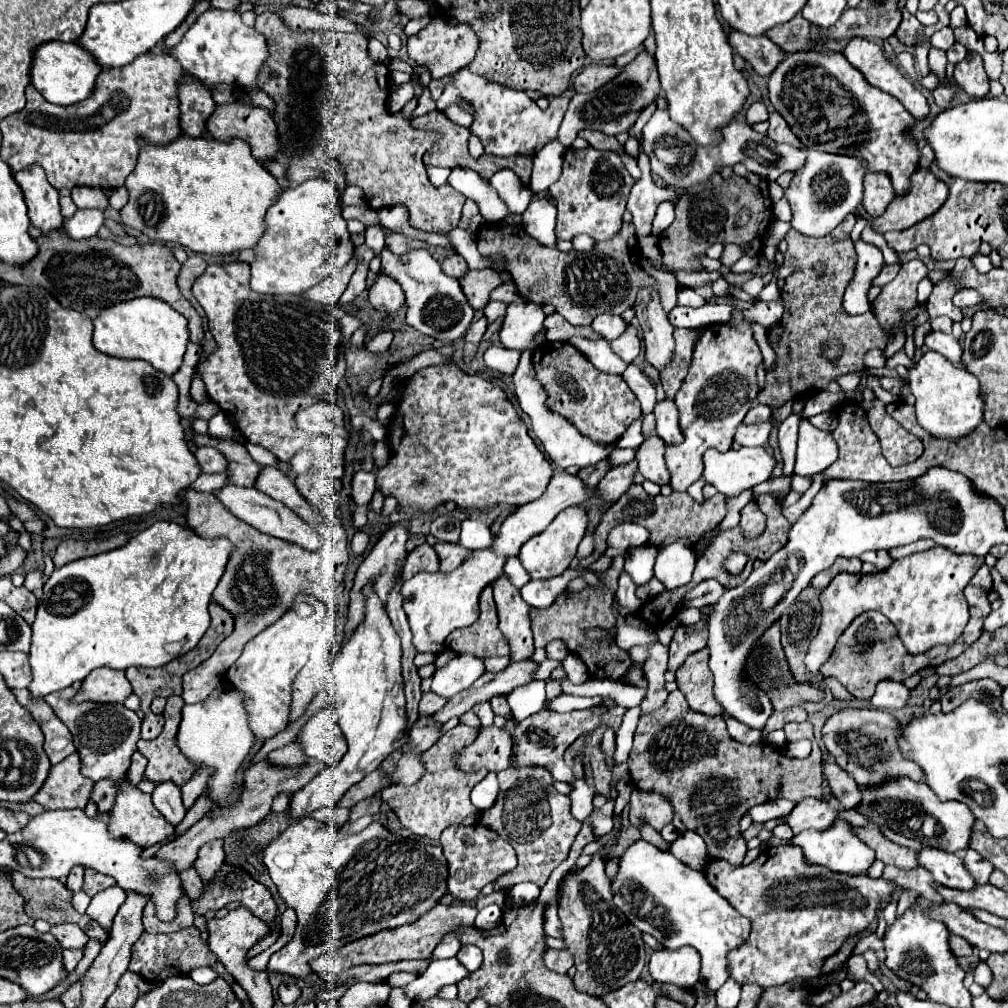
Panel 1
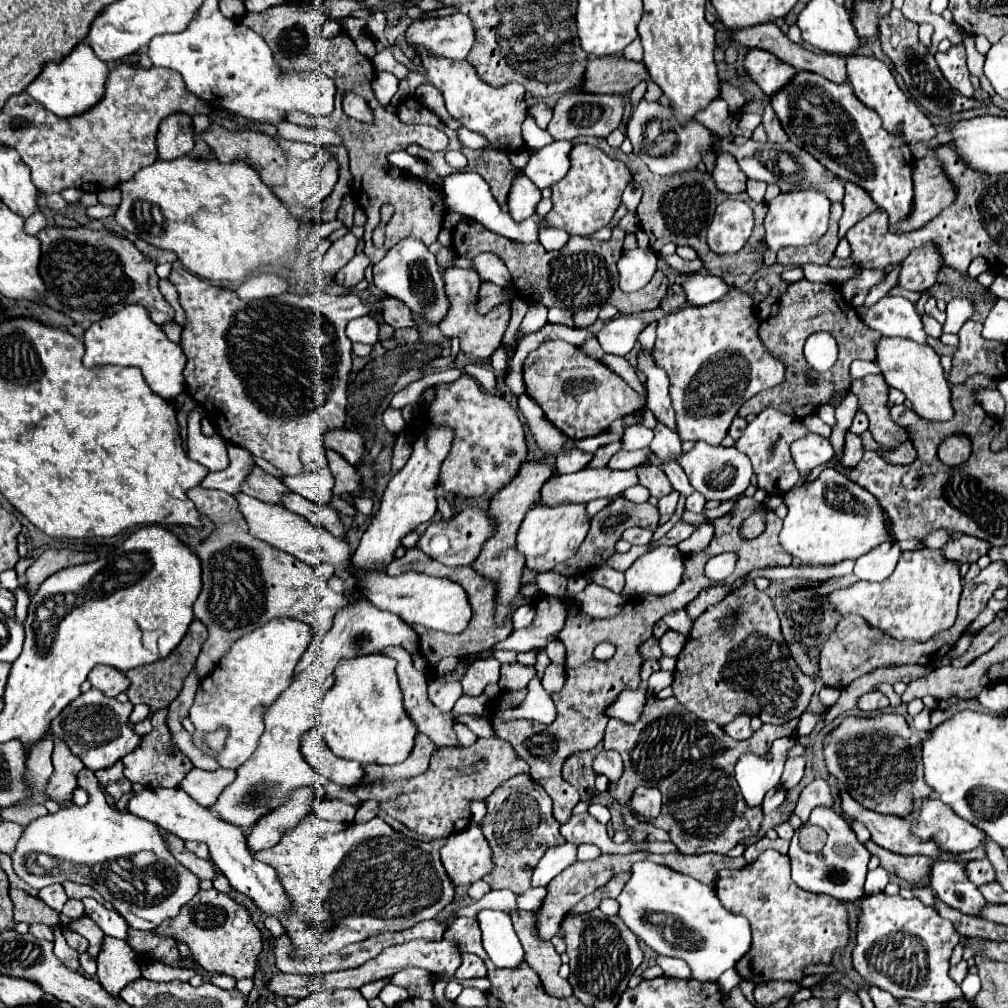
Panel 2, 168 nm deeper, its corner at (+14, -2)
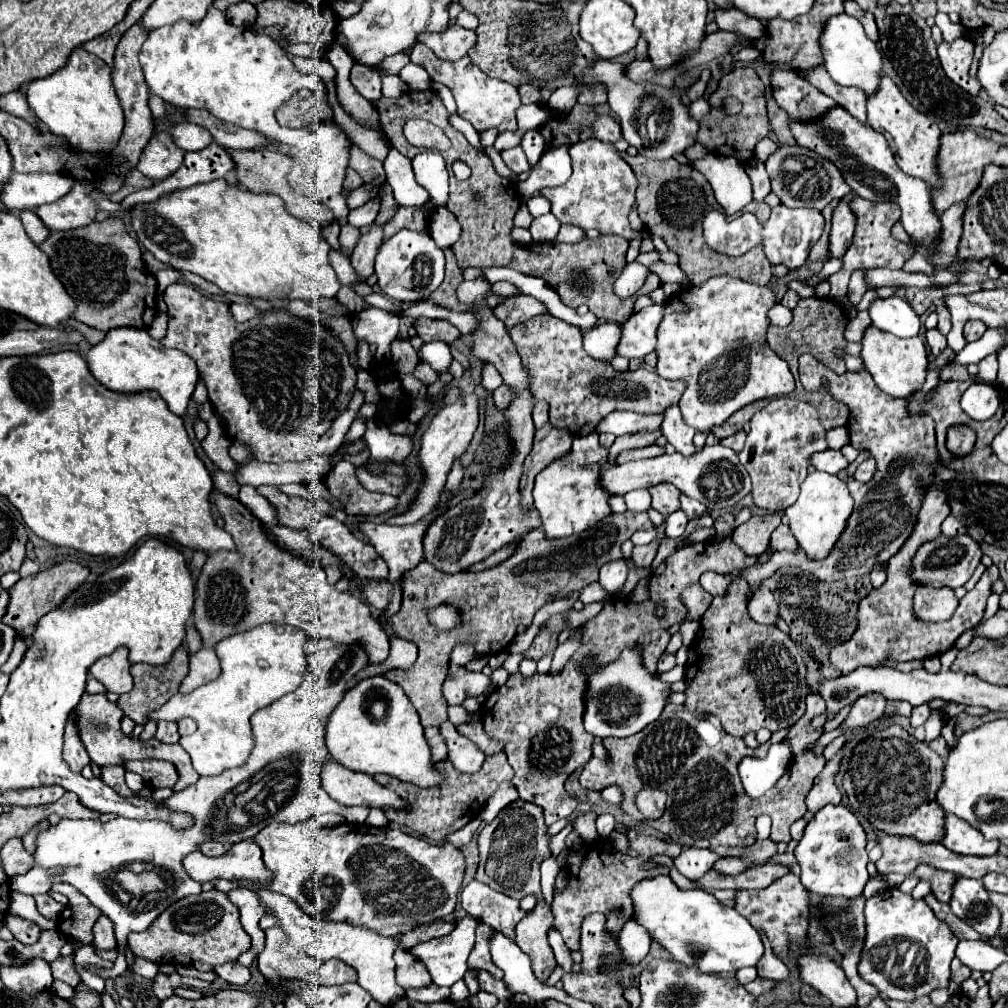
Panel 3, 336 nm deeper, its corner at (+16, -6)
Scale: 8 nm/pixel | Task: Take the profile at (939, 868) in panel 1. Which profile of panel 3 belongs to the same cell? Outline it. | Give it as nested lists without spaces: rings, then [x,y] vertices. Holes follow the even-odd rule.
[[[960,877],[952,891],[950,907],[954,915],[970,925],[984,937],[994,937],[1000,929],[1000,911],[990,903],[988,891],[982,881]]]

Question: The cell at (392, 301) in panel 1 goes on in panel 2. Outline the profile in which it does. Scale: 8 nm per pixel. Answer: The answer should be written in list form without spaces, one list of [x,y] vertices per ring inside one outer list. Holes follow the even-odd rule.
[[[384,297],[380,301],[382,305],[382,319],[392,325],[394,329],[402,329],[402,327],[414,327],[414,319],[408,311],[406,305],[402,305],[398,299],[394,297]]]

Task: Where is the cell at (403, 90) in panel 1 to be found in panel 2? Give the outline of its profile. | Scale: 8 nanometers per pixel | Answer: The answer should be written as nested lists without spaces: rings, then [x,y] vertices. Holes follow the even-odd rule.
[[[416,49],[416,53],[422,57],[422,65],[424,65],[426,73],[424,75],[408,73],[400,81],[398,91],[392,97],[394,105],[398,105],[402,99],[410,97],[418,85],[430,83],[444,95],[446,111],[462,127],[484,135],[488,139],[488,147],[498,149],[498,151],[506,149],[506,153],[518,153],[526,147],[522,131],[520,131],[520,125],[524,123],[526,109],[528,109],[528,105],[524,101],[524,87],[522,85],[508,83],[502,87],[490,87],[476,75],[476,69],[472,65],[468,65],[468,61],[450,61],[450,59],[432,57],[432,55],[426,55],[424,49]]]

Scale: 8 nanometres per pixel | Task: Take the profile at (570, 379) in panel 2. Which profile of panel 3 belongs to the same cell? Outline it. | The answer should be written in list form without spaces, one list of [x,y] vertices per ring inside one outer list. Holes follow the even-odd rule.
[[[538,315],[536,319],[528,319],[524,323],[518,323],[516,327],[510,329],[510,337],[514,341],[514,345],[520,351],[520,357],[524,359],[524,365],[528,365],[528,371],[532,375],[532,383],[530,383],[530,391],[536,399],[548,401],[550,403],[550,423],[554,427],[560,429],[568,429],[572,431],[572,435],[584,435],[588,431],[594,431],[596,425],[612,411],[636,411],[642,415],[650,415],[650,413],[662,413],[666,411],[670,405],[678,405],[686,381],[678,379],[678,381],[668,381],[662,379],[656,371],[648,371],[648,369],[636,369],[636,371],[614,371],[610,363],[592,359],[584,347],[582,347],[582,331],[574,325],[564,323],[562,319],[556,319],[552,315]]]

